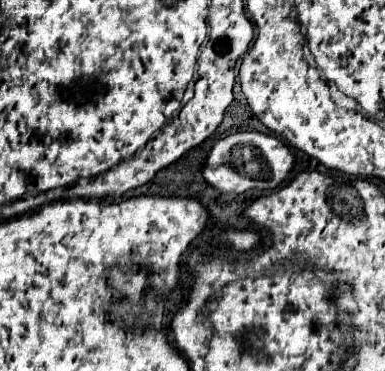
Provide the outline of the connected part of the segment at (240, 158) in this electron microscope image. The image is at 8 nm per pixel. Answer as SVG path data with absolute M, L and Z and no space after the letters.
M239 132L219 140L203 168L203 178L207 184L221 192L247 192L251 188L257 190L273 190L281 182L287 180L289 172L295 168L295 154L275 136L267 136L261 132Z

